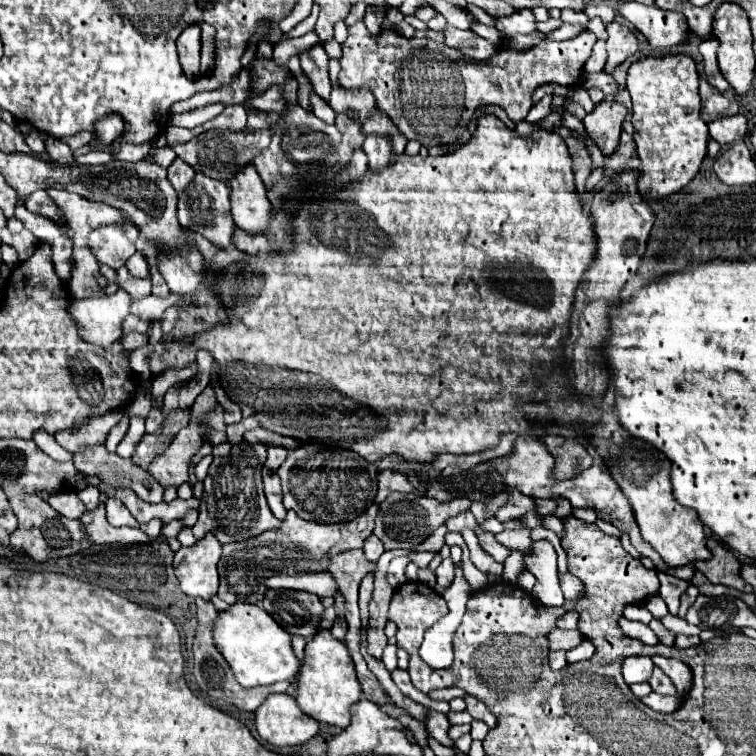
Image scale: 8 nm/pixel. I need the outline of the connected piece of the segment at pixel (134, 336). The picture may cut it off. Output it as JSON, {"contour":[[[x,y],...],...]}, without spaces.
{"contour":[[[129,332],[124,334],[123,348],[126,352],[128,352],[128,354],[131,354],[131,352],[142,346],[144,346],[144,335],[137,332]]]}

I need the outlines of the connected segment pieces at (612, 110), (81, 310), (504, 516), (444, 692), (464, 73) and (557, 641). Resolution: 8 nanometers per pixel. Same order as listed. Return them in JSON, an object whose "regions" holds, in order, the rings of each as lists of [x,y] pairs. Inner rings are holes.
{"regions":[[[[614,100],[600,102],[594,108],[594,112],[584,116],[582,124],[586,132],[596,140],[604,156],[610,156],[612,152],[616,152],[624,118],[626,118],[626,108]]],[[[118,288],[116,294],[104,296],[100,308],[92,308],[92,300],[70,300],[70,316],[78,324],[78,332],[84,340],[108,348],[114,340],[122,336],[122,320],[130,312],[132,298],[126,290]]],[[[512,490],[508,494],[508,502],[506,506],[502,506],[496,514],[496,518],[500,522],[508,522],[508,520],[516,520],[516,518],[522,518],[530,512],[536,512],[538,510],[538,504],[534,498],[526,496],[526,494],[520,494],[518,490]]],[[[450,687],[450,688],[445,688],[445,689],[438,689],[438,690],[433,690],[428,694],[430,698],[438,698],[438,700],[445,700],[445,701],[450,701],[453,698],[456,698],[456,696],[460,696],[460,698],[464,698],[466,696],[466,692],[460,688],[456,687]]],[[[360,20],[348,28],[348,40],[342,44],[338,84],[346,90],[368,88],[376,98],[376,108],[390,116],[406,140],[420,140],[422,146],[432,148],[460,140],[474,112],[486,104],[504,108],[514,122],[524,120],[530,110],[532,92],[538,86],[546,82],[562,82],[564,86],[580,82],[582,66],[592,54],[594,42],[594,34],[584,30],[570,40],[546,40],[522,52],[502,48],[494,58],[478,62],[466,58],[456,48],[428,38],[408,40],[394,32],[372,36]]],[[[556,628],[548,634],[550,638],[550,650],[558,652],[558,650],[564,650],[568,652],[570,648],[578,646],[582,642],[582,636],[578,630],[562,630],[562,628]]]]}

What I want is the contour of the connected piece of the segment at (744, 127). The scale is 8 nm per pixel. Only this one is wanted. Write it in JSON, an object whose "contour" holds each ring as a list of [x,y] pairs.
{"contour":[[[744,114],[718,118],[708,126],[710,126],[710,138],[716,140],[718,144],[734,144],[746,138],[746,132],[748,132],[748,120]]]}

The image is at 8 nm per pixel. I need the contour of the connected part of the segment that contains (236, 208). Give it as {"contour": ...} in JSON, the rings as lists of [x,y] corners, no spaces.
{"contour":[[[246,166],[234,182],[228,182],[232,190],[232,216],[238,228],[256,236],[266,234],[272,222],[272,204],[266,196],[266,188],[254,166]]]}

